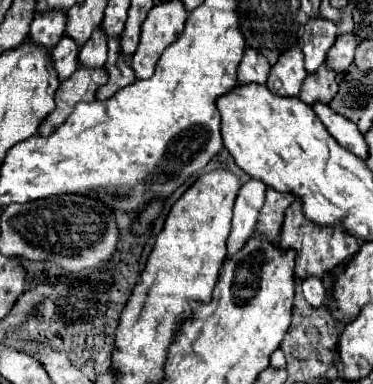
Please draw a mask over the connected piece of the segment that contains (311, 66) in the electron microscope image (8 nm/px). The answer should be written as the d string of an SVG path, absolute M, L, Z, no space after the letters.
M310 19L304 25L302 53L308 73L316 73L318 67L326 61L326 53L334 45L336 37L338 37L338 27L332 21Z

